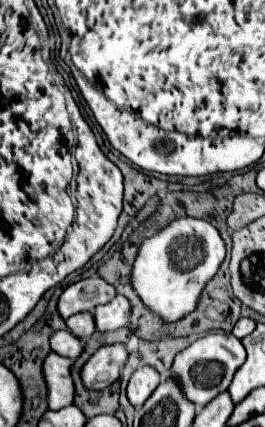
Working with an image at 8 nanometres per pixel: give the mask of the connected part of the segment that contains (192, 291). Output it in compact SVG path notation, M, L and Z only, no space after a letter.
M175 218L139 246L131 268L131 286L147 310L165 324L183 320L195 312L207 282L217 274L225 258L225 242L219 230L201 218Z

